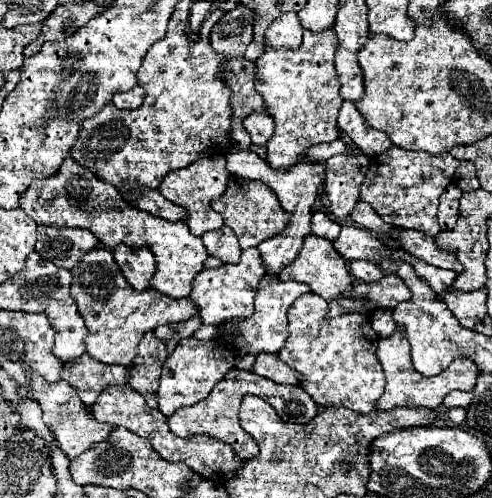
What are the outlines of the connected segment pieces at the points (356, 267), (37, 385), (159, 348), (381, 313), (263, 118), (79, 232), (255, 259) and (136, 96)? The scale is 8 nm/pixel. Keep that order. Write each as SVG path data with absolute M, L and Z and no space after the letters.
M362 260L350 262L350 272L352 272L352 276L356 276L364 282L376 282L378 278L384 276L384 272L378 266L374 266L370 262L362 262Z
M32 374L30 378L30 386L32 386L32 394L34 400L40 404L42 412L44 412L44 422L50 428L58 448L68 456L68 458L78 458L86 448L90 448L92 444L104 442L106 438L110 438L112 430L116 426L110 426L106 422L98 422L92 414L92 408L86 406L80 398L78 398L78 390L74 386L70 386L68 382L60 380L60 382L48 382L38 374Z
M146 334L138 346L138 356L130 366L132 376L128 384L144 396L150 408L158 409L156 392L166 358L166 342L158 342L154 334Z
M378 308L372 312L370 316L370 322L372 322L372 328L380 334L380 336L392 336L396 332L396 326L394 326L394 320L392 320L392 312L386 310L386 308Z
M250 114L244 120L244 128L256 146L266 146L274 134L274 120L268 114Z
M38 226L36 252L60 268L74 268L82 256L98 246L96 234L84 228Z
M258 248L242 250L238 264L224 264L220 268L202 270L202 274L198 274L198 278L194 280L194 290L190 294L190 298L200 310L202 322L220 326L222 322L232 318L250 318L250 314L254 314L254 296L258 292L258 282L264 274L266 272Z
M136 86L134 90L122 92L122 94L114 94L114 106L120 110L138 108L142 104L142 100L144 100L144 90L140 86Z

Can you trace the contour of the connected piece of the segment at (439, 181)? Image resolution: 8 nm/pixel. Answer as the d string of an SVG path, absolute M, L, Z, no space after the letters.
M392 146L386 152L370 160L370 170L362 182L360 198L374 206L374 210L392 226L414 228L426 236L436 236L440 226L436 222L438 198L442 190L450 184L460 160L448 152L434 156L426 152L410 152L400 146Z

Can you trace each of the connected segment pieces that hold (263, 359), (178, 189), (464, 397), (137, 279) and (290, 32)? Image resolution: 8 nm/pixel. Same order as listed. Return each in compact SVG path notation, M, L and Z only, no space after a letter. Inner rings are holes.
M262 352L256 356L256 364L254 364L252 372L260 374L268 380L280 382L280 384L299 385L302 382L301 374L294 374L293 368L288 368L286 364L282 364L278 360L278 356L270 354L270 352Z
M210 156L210 158L200 158L200 160L192 162L188 168L166 174L166 178L160 182L158 190L164 198L170 198L174 204L180 204L184 210L188 210L188 216L182 222L188 224L192 234L202 236L204 232L220 230L224 226L222 216L212 210L210 202L214 198L224 196L224 192L228 188L228 180L230 180L230 172L226 170L226 158L224 156ZM180 198L190 198L190 200L180 200Z
M450 392L446 398L444 398L444 406L446 408L468 408L472 402L472 392Z
M118 244L112 254L122 274L126 274L126 280L134 284L136 290L144 290L150 286L150 280L156 270L156 256L148 246L130 248L126 244Z
M286 12L276 18L274 24L266 30L266 46L268 48L298 48L302 42L302 26L296 12Z

